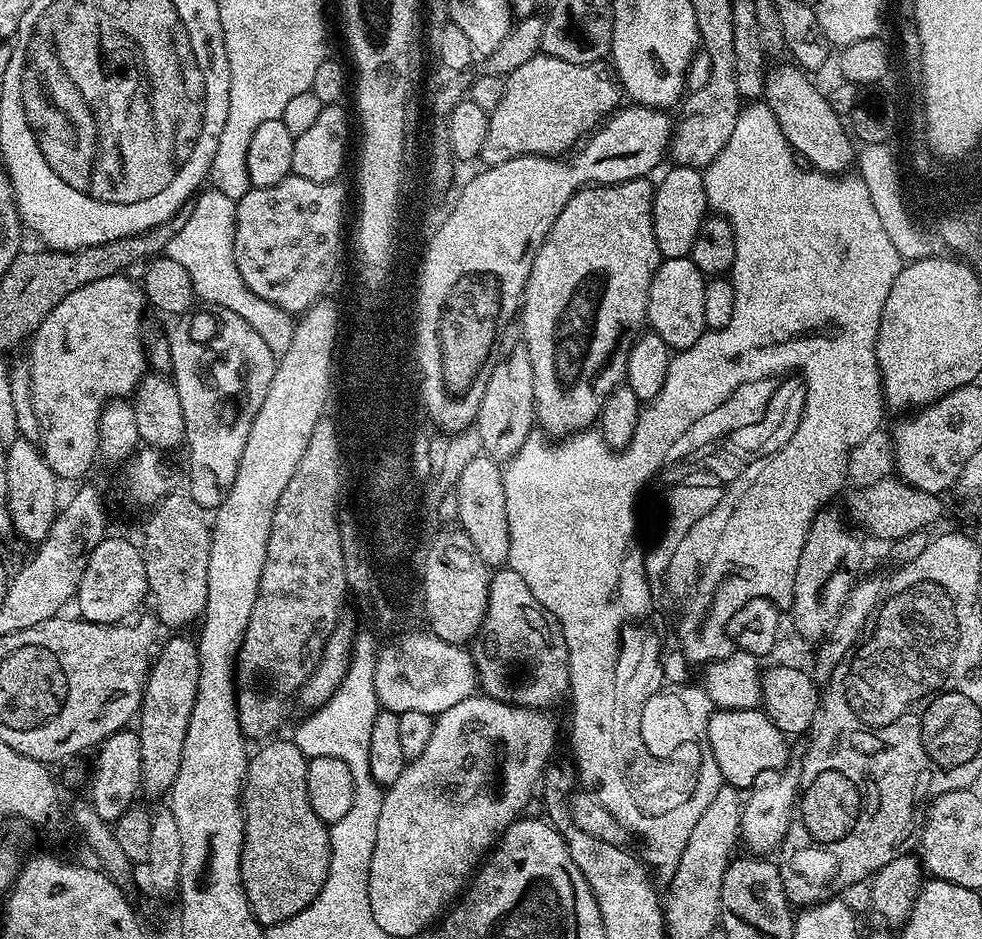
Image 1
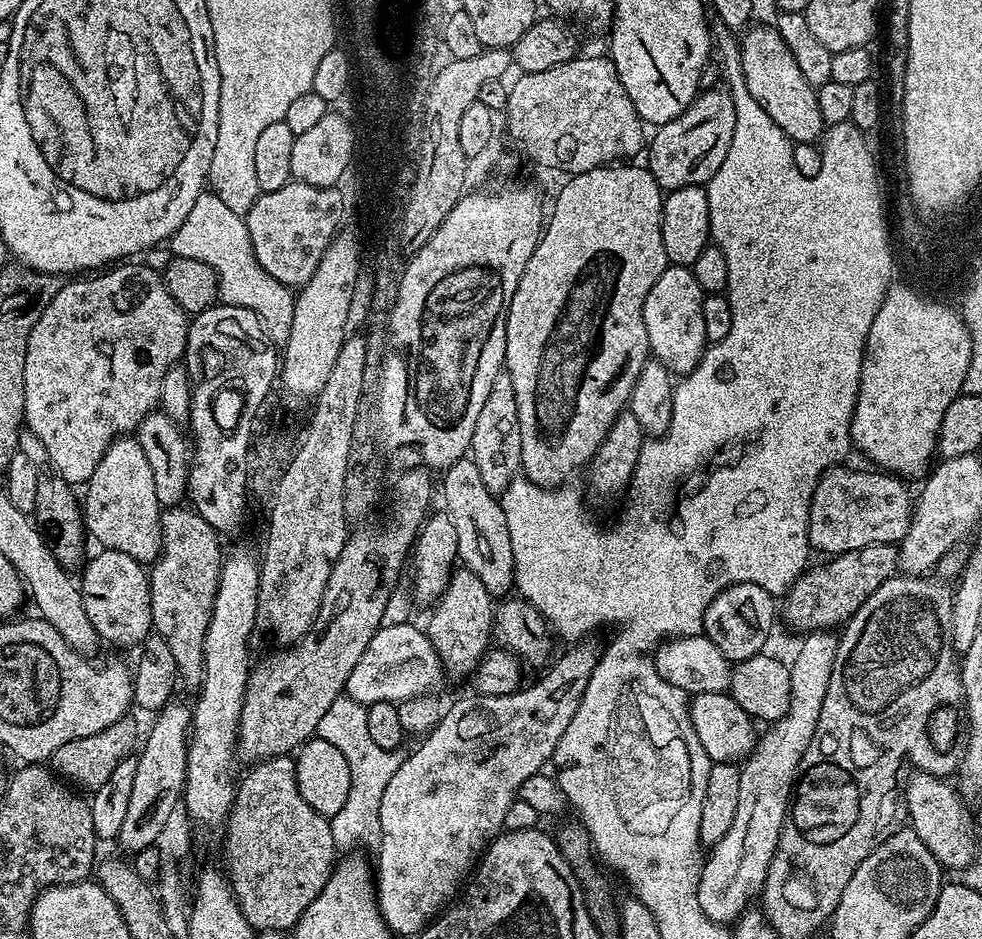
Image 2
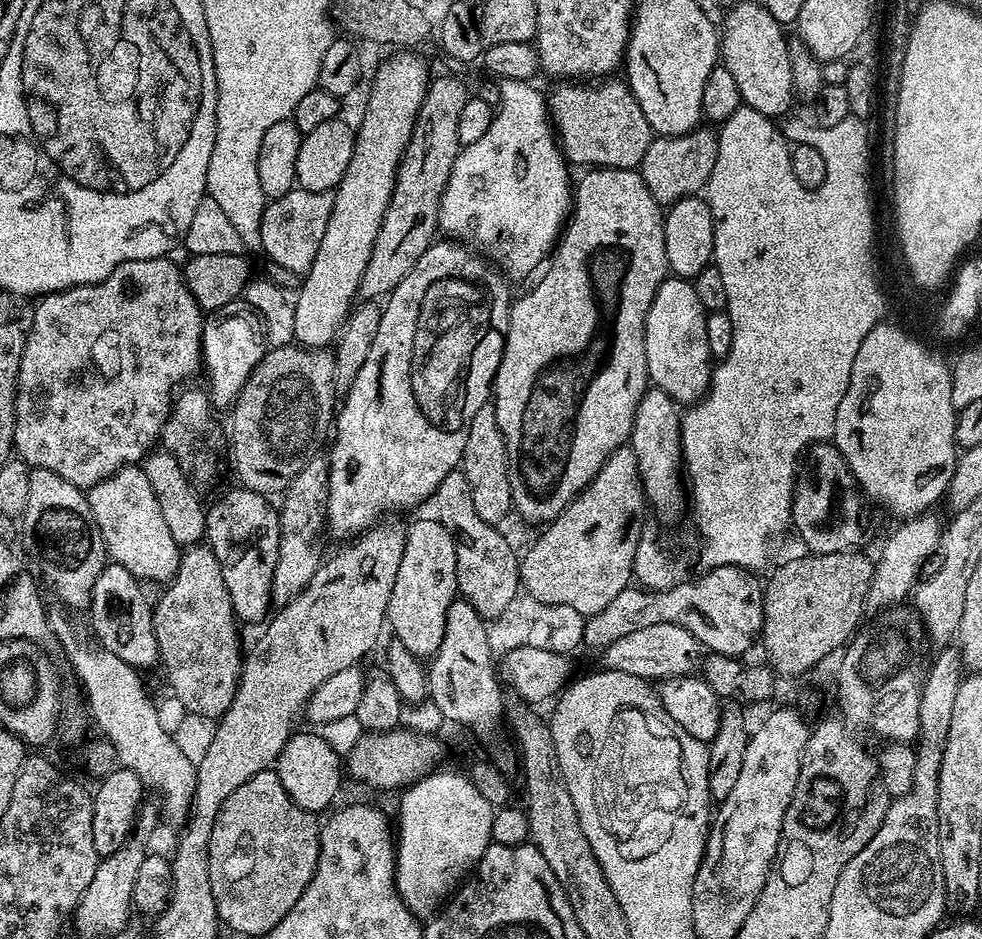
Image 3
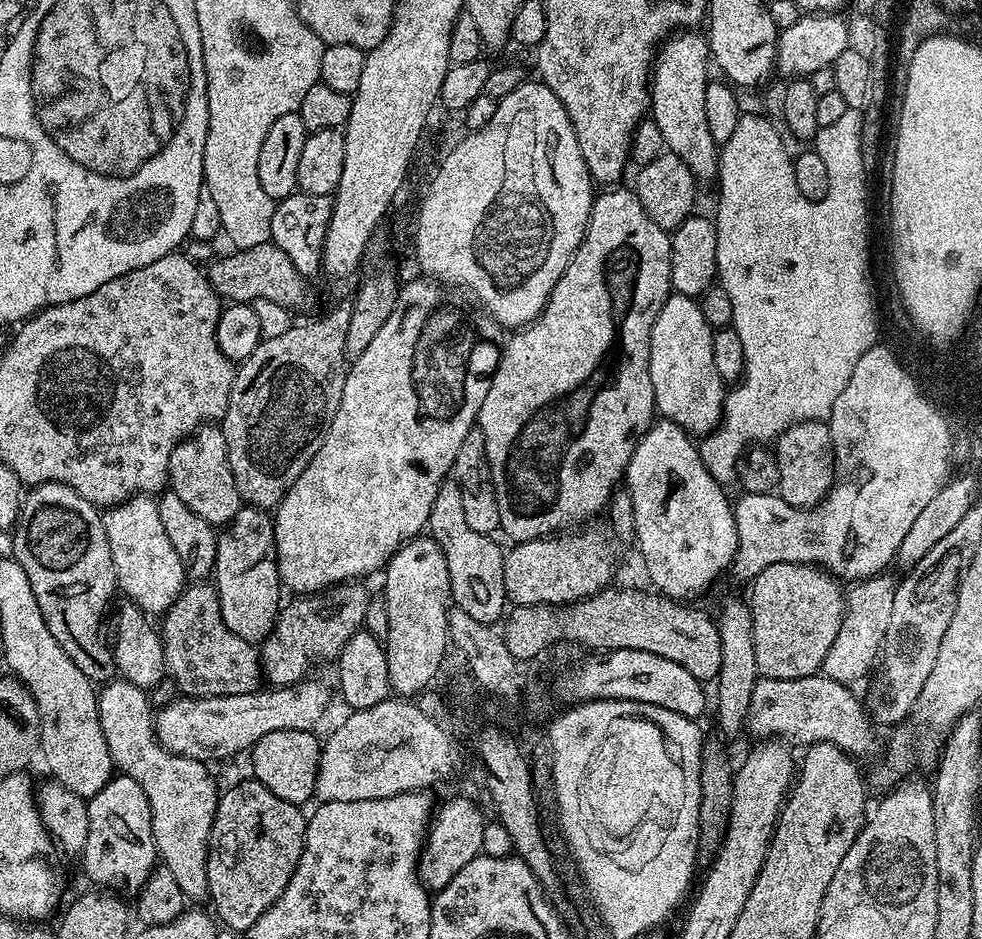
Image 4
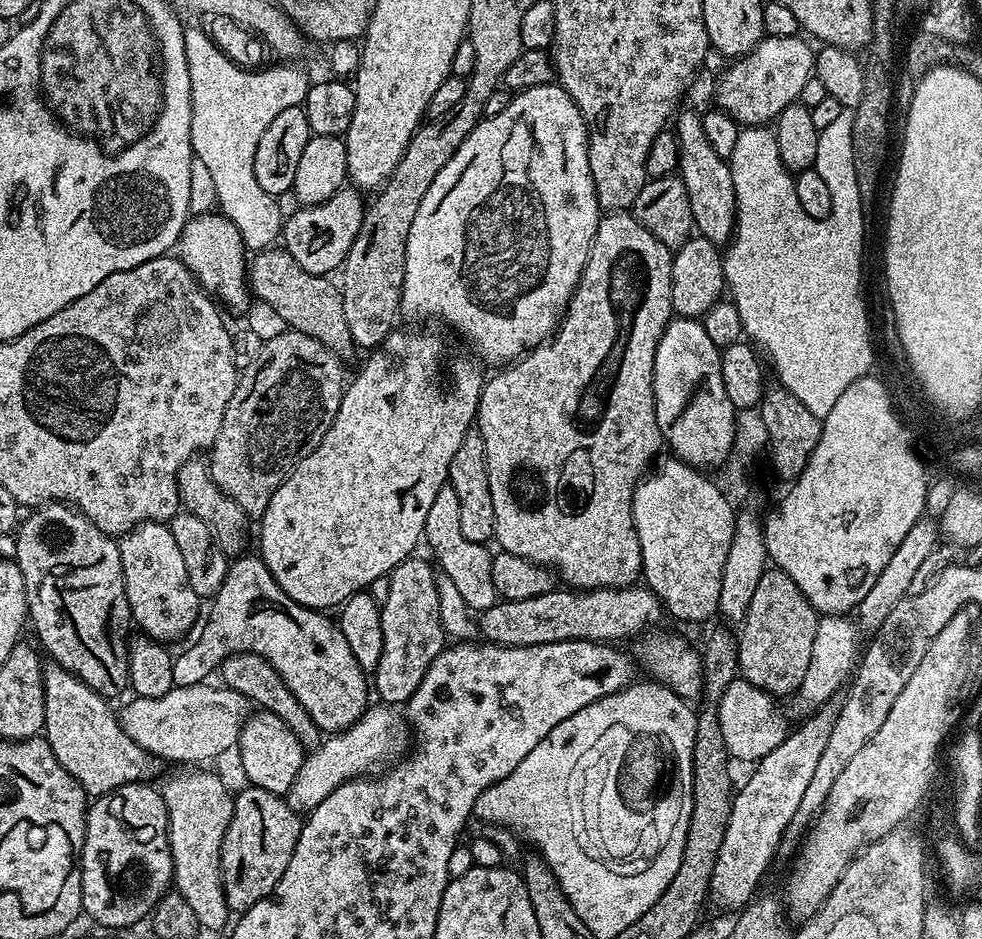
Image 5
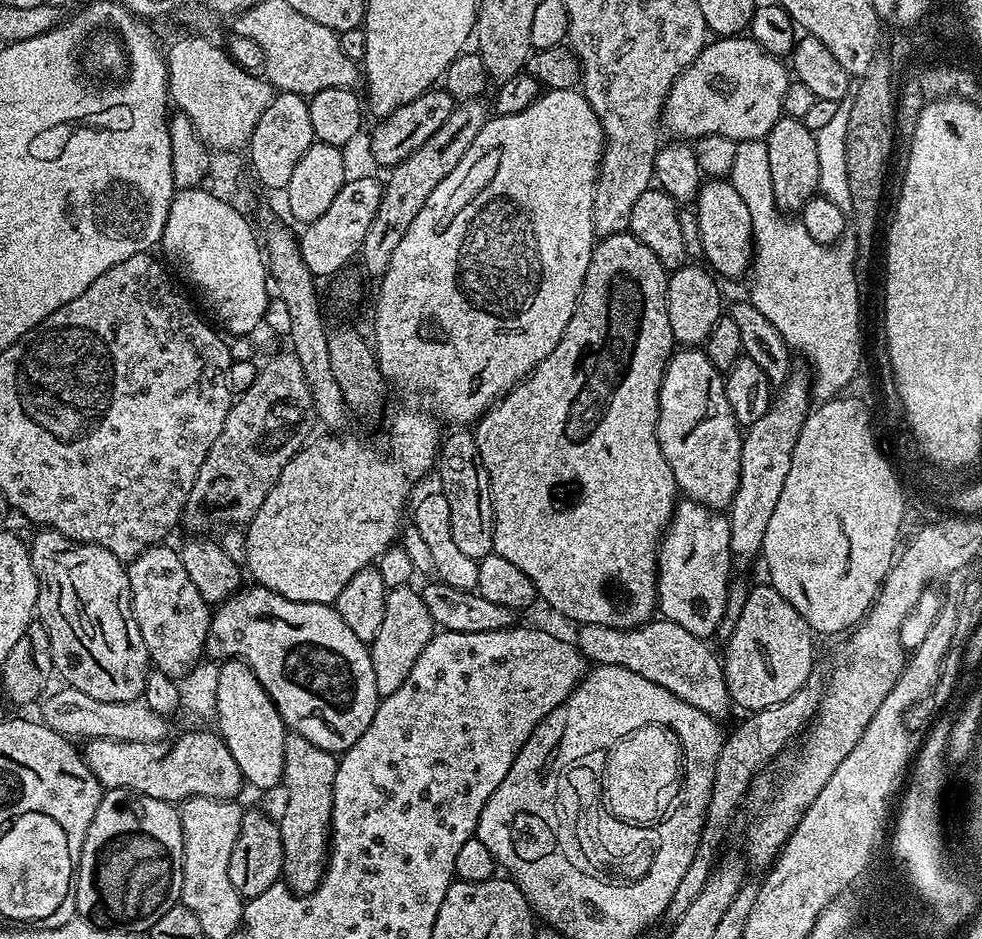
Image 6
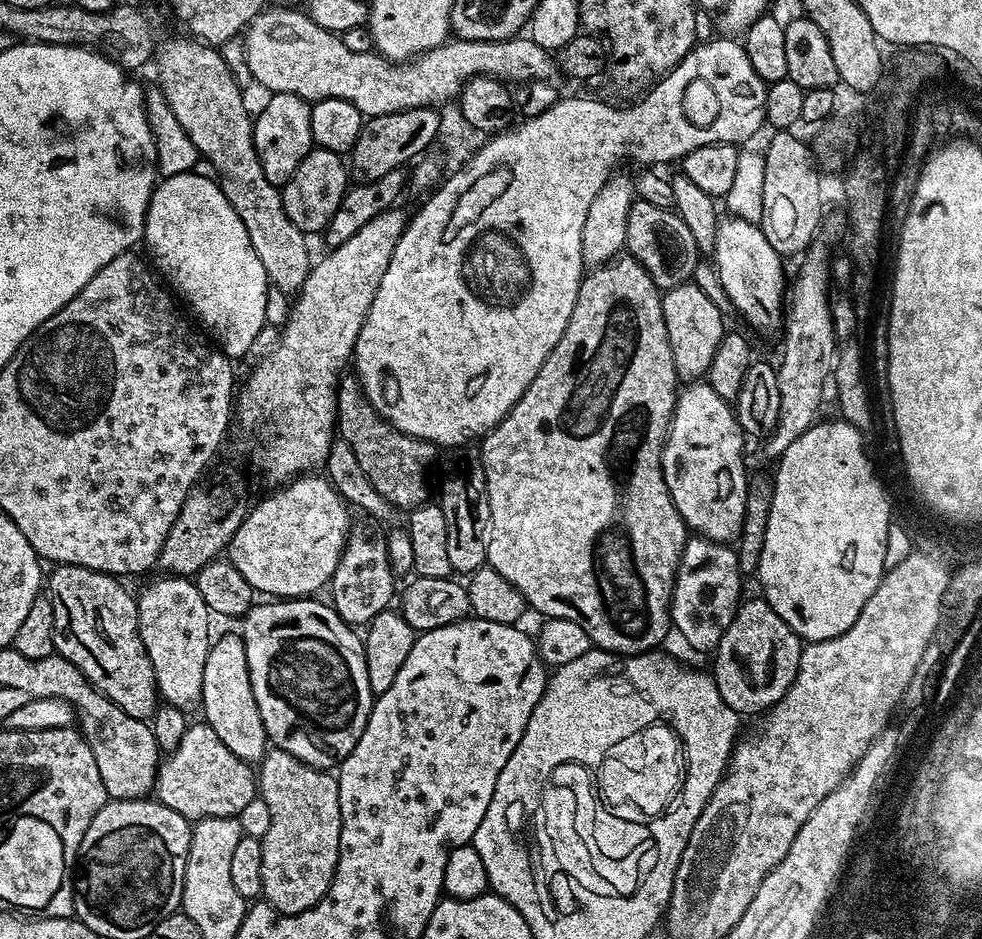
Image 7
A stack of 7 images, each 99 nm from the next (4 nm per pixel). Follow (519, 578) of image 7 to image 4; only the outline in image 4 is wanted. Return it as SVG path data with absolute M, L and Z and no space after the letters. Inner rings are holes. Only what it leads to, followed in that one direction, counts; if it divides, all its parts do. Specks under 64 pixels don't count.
M609 187L601 191L604 192L601 196L599 193L593 199L592 213L588 219L588 229L584 231L583 242L578 246L574 258L570 258L562 278L558 278L540 315L507 337L500 354L500 361L492 375L490 390L486 390L486 399L482 401L480 407L478 427L486 438L488 465L491 468L492 485L498 498L499 531L505 532L512 542L539 540L551 536L569 526L587 521L592 518L587 516L594 515L600 507L603 509L611 501L618 485L624 479L624 472L628 469L628 463L636 449L637 439L652 425L657 415L654 386L650 382L650 334L658 310L662 310L666 298L674 292L670 278L672 238L665 228L658 226L658 222L650 218L650 214L646 214L635 191L631 187L624 187Z

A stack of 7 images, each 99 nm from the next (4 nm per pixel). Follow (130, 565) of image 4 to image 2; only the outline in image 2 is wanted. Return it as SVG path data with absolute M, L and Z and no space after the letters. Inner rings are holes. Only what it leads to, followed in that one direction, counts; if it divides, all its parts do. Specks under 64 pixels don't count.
M131 435L121 436L102 454L98 466L94 466L94 474L83 485L82 515L87 535L91 539L93 536L101 549L130 554L130 558L148 566L160 553L161 511L158 494L154 494L154 470L150 470L142 446Z

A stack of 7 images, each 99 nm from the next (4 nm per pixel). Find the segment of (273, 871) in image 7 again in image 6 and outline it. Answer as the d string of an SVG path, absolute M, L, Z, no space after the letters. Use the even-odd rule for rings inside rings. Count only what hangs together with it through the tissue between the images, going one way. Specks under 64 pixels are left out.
M287 733L282 783L289 798L286 814L278 823L284 855L282 880L297 894L307 894L318 887L324 877L324 869L328 867L337 763L337 753L322 750L314 746L314 742L306 742L302 734Z

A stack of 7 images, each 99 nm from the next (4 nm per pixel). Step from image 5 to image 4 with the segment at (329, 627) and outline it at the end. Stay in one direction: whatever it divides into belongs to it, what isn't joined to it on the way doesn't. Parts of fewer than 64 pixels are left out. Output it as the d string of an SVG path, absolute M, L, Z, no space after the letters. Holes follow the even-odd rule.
M241 506L216 537L214 587L222 610L222 622L238 638L263 642L280 615L282 585L276 570L276 543L272 516L263 508Z

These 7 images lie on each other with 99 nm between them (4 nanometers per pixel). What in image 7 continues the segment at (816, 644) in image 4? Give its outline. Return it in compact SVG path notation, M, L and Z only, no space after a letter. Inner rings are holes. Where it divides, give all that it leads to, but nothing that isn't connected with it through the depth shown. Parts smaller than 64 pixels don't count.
M762 598L745 599L736 609L730 626L726 626L726 634L722 634L714 650L716 665L710 668L710 672L718 686L718 694L722 694L722 702L726 702L730 710L739 712L744 718L754 715L755 712L757 714L767 712L790 690L798 674L801 647L800 637L794 634L794 630L774 612L767 602Z

